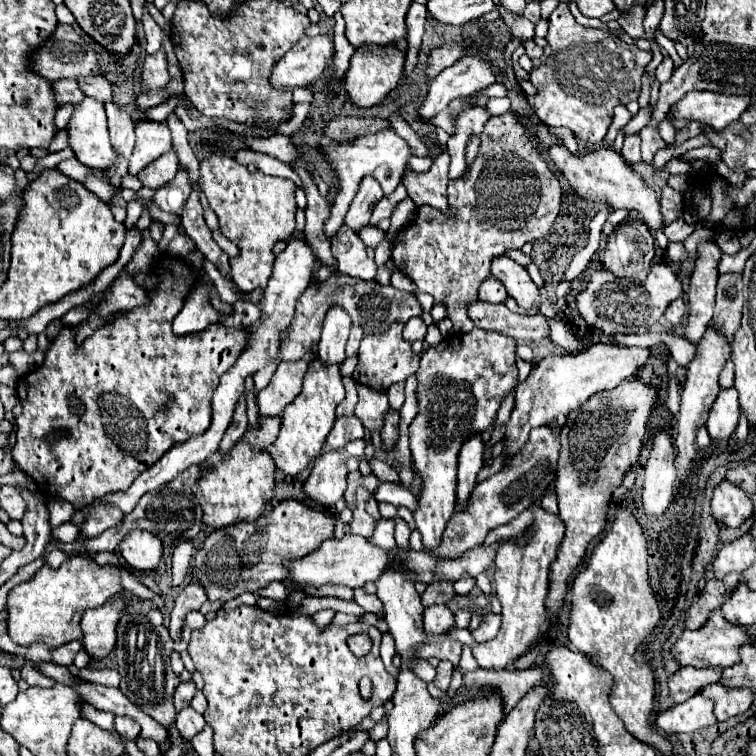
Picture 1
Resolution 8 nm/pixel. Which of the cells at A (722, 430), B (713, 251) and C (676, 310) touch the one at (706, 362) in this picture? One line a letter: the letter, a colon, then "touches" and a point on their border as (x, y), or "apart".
A: touches (711, 406)
B: touches (702, 335)
C: apart

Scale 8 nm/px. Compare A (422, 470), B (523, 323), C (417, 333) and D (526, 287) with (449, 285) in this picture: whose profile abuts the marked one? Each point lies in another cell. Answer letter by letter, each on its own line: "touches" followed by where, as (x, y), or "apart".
A: touches (464, 332)
B: touches (470, 315)
C: apart
D: touches (491, 260)

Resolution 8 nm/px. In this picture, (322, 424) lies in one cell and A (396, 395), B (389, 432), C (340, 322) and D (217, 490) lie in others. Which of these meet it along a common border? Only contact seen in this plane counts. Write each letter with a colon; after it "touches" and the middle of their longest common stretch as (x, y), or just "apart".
A: apart
B: apart
C: touches (325, 362)
D: touches (272, 443)

